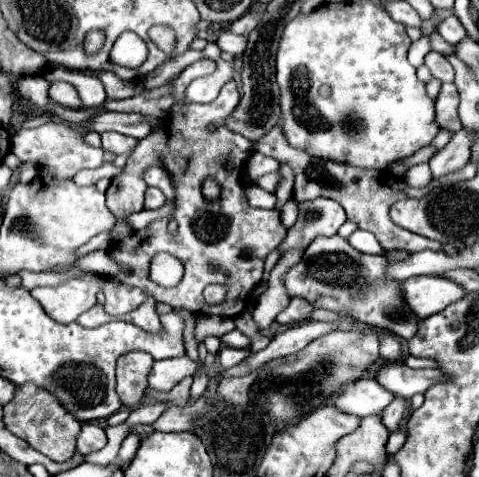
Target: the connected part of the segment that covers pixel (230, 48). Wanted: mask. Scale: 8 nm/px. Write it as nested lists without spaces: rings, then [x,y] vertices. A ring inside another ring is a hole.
[[[222,31],[220,37],[218,37],[218,47],[222,51],[228,51],[232,55],[242,55],[246,51],[246,45],[248,45],[248,37],[244,35],[234,35],[230,31]]]

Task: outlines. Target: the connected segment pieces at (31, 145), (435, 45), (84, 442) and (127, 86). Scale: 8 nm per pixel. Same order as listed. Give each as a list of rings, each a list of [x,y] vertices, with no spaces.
[[[46,123],[38,129],[26,131],[24,135],[12,137],[12,153],[20,161],[30,161],[34,165],[48,165],[56,177],[74,177],[80,169],[94,169],[104,163],[102,149],[92,149],[84,143],[84,133],[66,123]]]
[[[433,32],[430,35],[430,42],[432,45],[432,50],[443,55],[450,55],[454,52],[454,46],[447,43],[437,32]]]
[[[84,423],[76,441],[76,451],[80,455],[88,455],[92,451],[100,451],[106,445],[106,431],[100,425]]]
[[[98,71],[98,73],[92,73],[94,77],[98,77],[104,85],[104,91],[108,95],[108,99],[128,99],[128,97],[134,97],[134,95],[140,95],[144,91],[144,85],[142,83],[126,83],[122,79],[118,79],[116,75],[112,73],[104,73],[104,71]]]

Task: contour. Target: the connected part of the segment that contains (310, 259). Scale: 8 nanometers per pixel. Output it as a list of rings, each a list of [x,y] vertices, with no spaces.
[[[340,235],[316,237],[304,253],[304,261],[284,275],[284,285],[292,297],[300,295],[320,309],[344,311],[358,323],[388,329],[410,341],[416,335],[418,317],[404,305],[400,281],[390,281],[386,275],[386,263],[386,255],[364,255]]]

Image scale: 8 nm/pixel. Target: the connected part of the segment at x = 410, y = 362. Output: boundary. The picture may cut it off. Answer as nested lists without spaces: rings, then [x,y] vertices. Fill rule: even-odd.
[[[406,357],[404,363],[412,369],[426,369],[426,367],[438,367],[438,363],[434,359],[420,359],[420,357]]]

